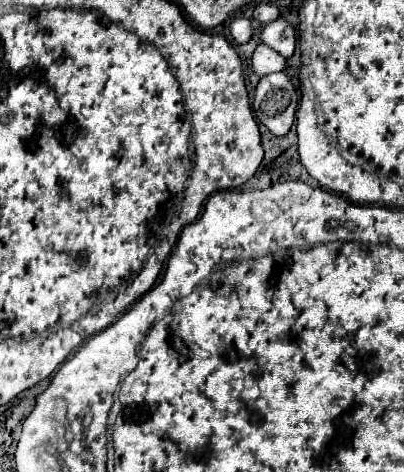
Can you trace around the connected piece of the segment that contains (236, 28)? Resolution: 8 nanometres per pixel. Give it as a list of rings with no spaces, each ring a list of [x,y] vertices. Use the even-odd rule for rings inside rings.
[[[243,16],[235,18],[231,24],[229,24],[229,30],[231,30],[231,36],[237,44],[245,44],[251,40],[251,22]]]

